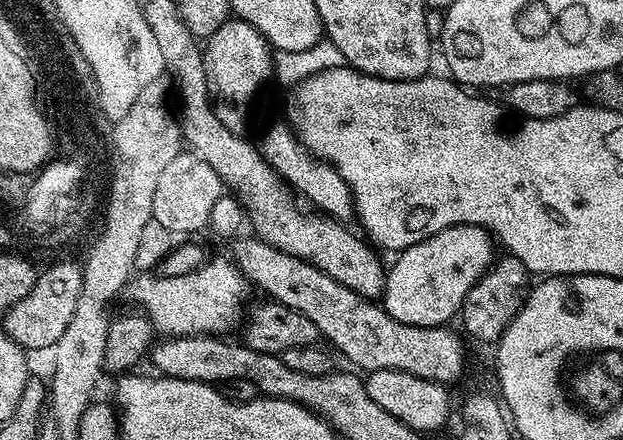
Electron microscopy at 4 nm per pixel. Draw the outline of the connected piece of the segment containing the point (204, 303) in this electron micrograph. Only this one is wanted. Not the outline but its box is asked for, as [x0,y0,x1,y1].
[144,260,248,338]

